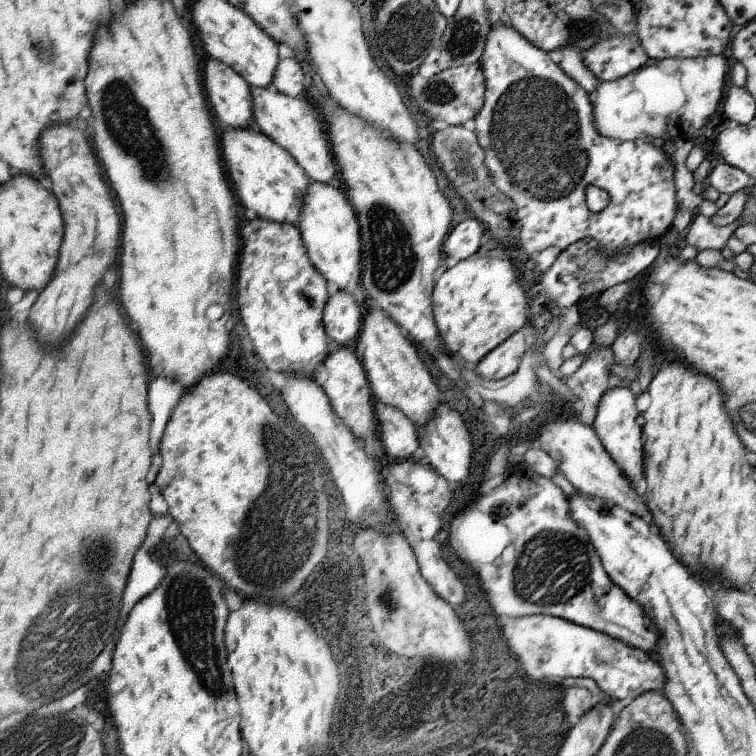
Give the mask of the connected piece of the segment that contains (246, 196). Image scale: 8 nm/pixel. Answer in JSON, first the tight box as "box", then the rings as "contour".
{"box":[221,128,311,226],"contour":[[[225,128],[221,134],[221,152],[227,176],[239,202],[251,208],[259,218],[297,226],[301,214],[301,196],[309,190],[311,180],[295,158],[263,132],[251,128]]]}

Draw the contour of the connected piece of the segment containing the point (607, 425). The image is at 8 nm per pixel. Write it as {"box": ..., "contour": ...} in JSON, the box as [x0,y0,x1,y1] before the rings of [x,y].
{"box":[593,386,645,490],"contour":[[[621,386],[619,388],[613,388],[613,390],[607,390],[603,394],[603,398],[599,400],[593,428],[595,428],[597,436],[603,442],[603,448],[609,452],[609,456],[615,460],[615,464],[623,470],[623,474],[631,482],[631,488],[635,490],[637,482],[643,476],[641,474],[641,458],[645,458],[645,456],[641,456],[641,438],[639,438],[641,436],[641,430],[635,424],[637,410],[635,410],[635,396],[631,392],[633,390],[621,388]]]}

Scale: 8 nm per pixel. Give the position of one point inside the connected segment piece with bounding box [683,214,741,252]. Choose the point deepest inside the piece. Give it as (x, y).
(702, 234)

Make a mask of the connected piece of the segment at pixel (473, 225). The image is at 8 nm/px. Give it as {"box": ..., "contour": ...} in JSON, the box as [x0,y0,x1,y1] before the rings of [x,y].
{"box":[443,218,487,262],"contour":[[[475,218],[459,220],[457,226],[447,236],[447,242],[443,244],[443,252],[447,258],[455,258],[459,262],[467,260],[485,242],[485,238],[487,238],[485,234],[487,232],[479,220],[475,220]]]}

